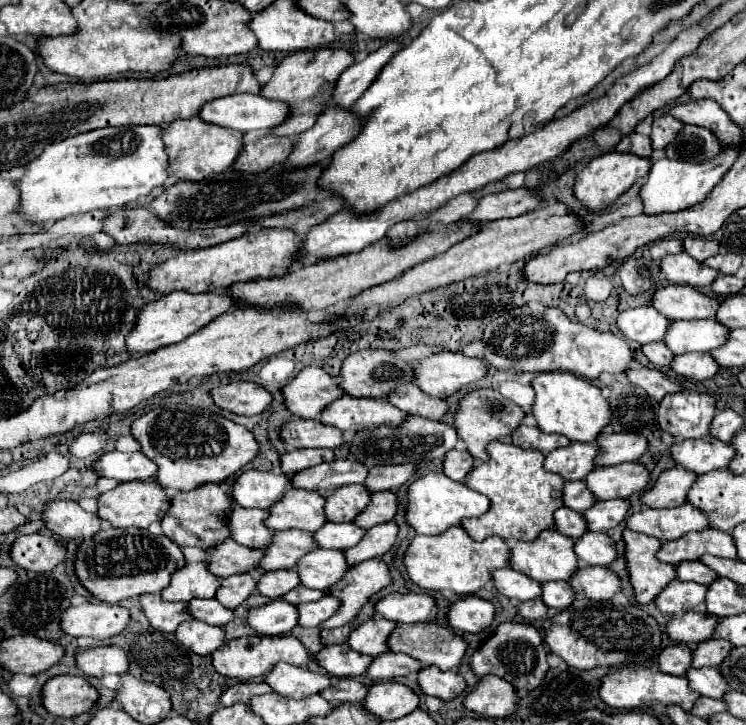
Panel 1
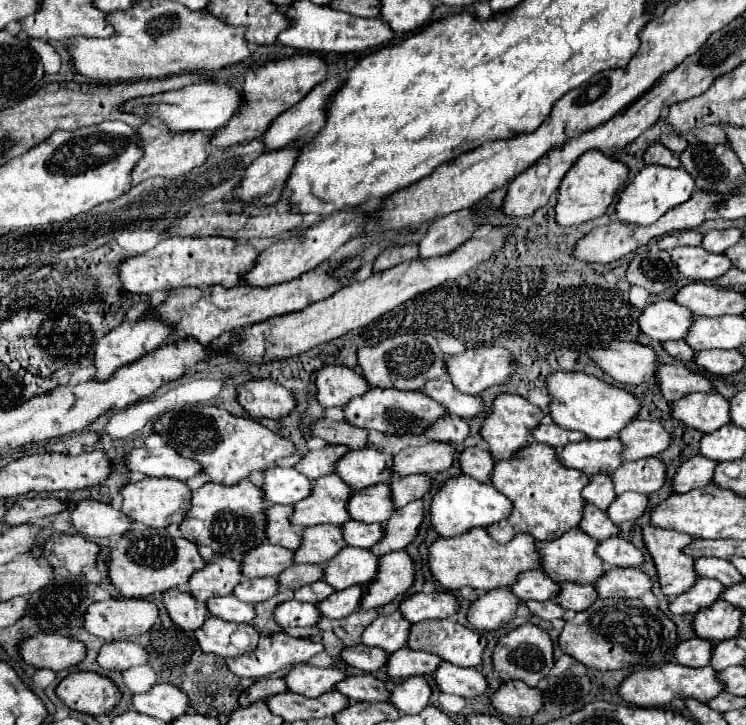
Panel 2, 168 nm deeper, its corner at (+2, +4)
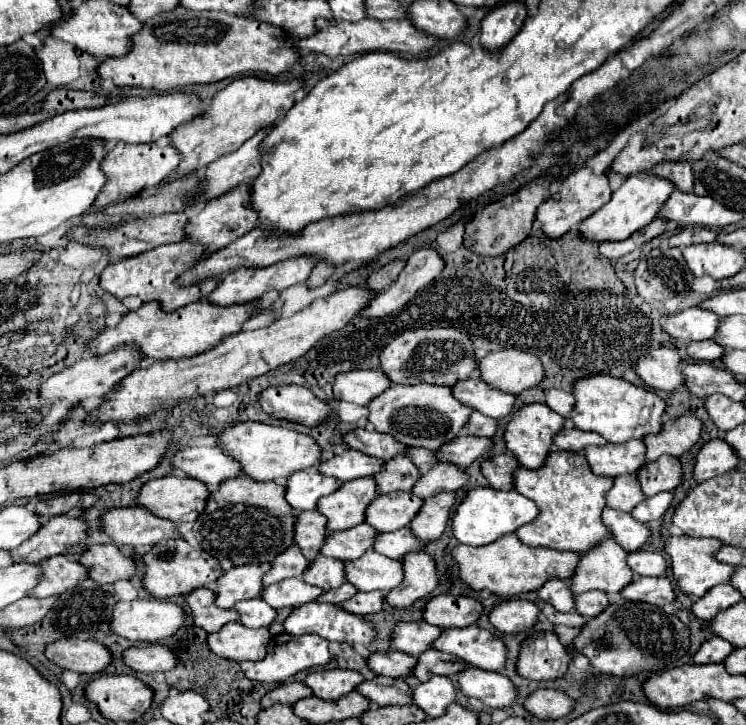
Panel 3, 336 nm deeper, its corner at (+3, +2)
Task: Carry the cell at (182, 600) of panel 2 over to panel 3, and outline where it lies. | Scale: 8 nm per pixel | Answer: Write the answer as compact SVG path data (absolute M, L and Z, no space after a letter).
M210 587L196 589L194 593L188 595L188 605L192 607L194 623L206 629L208 633L218 631L228 621L238 621L240 617L236 609L222 609L214 601L216 601L216 591Z

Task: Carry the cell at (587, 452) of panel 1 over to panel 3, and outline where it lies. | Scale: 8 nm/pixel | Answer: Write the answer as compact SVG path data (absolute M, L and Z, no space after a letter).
M632 439L622 445L604 445L600 449L586 449L586 459L598 475L618 477L626 473L636 473L644 463L646 445L642 439Z

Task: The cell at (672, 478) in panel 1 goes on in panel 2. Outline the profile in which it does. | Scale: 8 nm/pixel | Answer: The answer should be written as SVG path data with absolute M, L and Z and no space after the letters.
M695 455L693 459L685 461L673 475L673 493L687 493L691 489L709 485L715 467L717 463L711 463L711 459L705 459L703 455Z

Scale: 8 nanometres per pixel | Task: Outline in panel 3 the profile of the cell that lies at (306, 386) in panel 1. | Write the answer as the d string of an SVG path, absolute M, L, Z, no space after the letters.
M356 369L350 373L340 373L334 379L334 397L340 401L368 405L374 397L378 397L390 387L392 381L380 369L376 371Z

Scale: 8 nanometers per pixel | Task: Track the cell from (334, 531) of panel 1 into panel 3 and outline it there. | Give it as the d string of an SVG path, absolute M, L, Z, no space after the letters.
M408 527L398 529L394 533L382 533L378 537L378 545L374 545L374 551L390 557L390 559L402 559L412 551L422 551L426 549L428 543L422 543Z

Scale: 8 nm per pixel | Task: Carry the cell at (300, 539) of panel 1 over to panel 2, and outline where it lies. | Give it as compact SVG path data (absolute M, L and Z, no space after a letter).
M315 525L301 533L301 545L293 551L293 563L327 563L345 547L339 525Z

